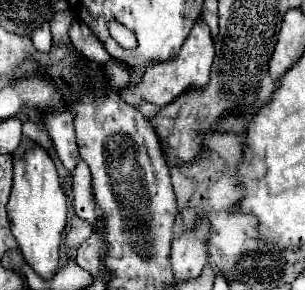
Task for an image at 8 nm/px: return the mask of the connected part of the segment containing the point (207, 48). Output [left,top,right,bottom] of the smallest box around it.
[122,18,214,106]

